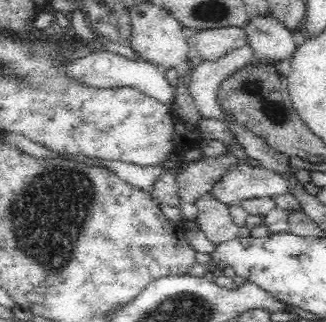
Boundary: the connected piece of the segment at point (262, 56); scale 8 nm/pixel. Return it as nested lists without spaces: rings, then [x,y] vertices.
[[[251,17],[244,29],[247,33],[247,45],[257,63],[274,65],[288,59],[297,46],[296,40],[288,28],[268,17]]]

